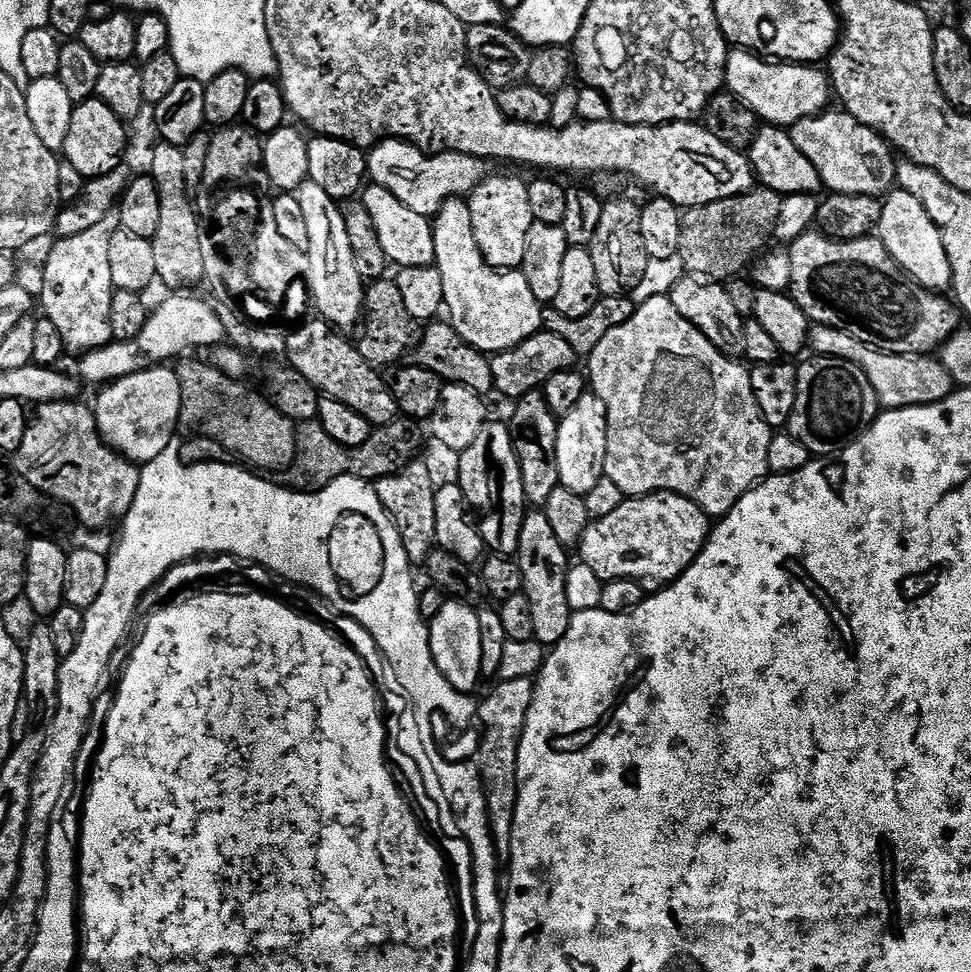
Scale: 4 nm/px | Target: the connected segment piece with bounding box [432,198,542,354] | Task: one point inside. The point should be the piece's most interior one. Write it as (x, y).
(494, 310)

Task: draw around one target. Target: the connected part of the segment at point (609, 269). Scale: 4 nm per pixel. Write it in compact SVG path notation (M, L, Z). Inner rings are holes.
M604 200L598 231L594 233L590 245L601 296L627 296L632 293L634 286L638 286L638 282L642 282L642 277L646 274L649 258L642 242L640 209L641 205L632 200Z

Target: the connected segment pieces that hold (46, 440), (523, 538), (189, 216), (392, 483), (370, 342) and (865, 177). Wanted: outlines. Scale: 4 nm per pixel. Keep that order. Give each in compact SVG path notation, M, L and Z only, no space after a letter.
M76 398L50 400L35 409L26 430L26 438L22 438L22 446L14 454L14 467L22 478L26 478L26 482L30 482L30 486L42 490L56 503L64 505L86 527L104 528L111 520L119 521L128 515L138 492L140 468L107 444L100 436L95 411L78 401Z
M529 511L522 522L518 559L524 579L523 593L530 598L530 611L534 617L534 638L545 646L555 646L566 638L566 630L570 630L574 615L570 601L566 599L566 578L570 567L568 556L569 549L558 542L544 511Z
M157 143L152 152L150 175L158 186L158 198L162 202L162 214L158 217L158 234L151 240L154 246L154 266L159 283L169 284L172 290L188 290L191 284L205 279L202 260L201 217L196 215L196 205L190 199L186 186L185 168L182 163L183 148Z
M420 463L407 464L401 472L384 476L374 484L382 506L396 523L396 529L402 538L402 546L408 555L408 563L413 566L423 565L428 555L437 547L434 498L438 484L437 481L432 481L431 470Z
M381 278L367 285L364 293L364 314L362 329L364 333L358 339L358 347L362 358L370 362L370 366L377 370L387 369L397 362L403 361L404 356L413 351L420 343L422 335L421 321L415 320L406 310L406 302L402 299L402 290L398 290L395 279Z
M825 110L818 116L802 118L796 124L791 125L790 135L794 146L798 146L798 150L802 154L806 154L806 158L810 158L810 162L814 162L814 168L820 174L820 183L825 189L828 188L829 193L837 196L883 197L896 184L898 160L893 149L883 136L879 136L870 126L858 122L858 118L854 118L849 112L843 110L832 111Z

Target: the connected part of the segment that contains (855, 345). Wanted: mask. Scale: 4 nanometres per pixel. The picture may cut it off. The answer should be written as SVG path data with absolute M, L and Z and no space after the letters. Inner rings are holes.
M815 325L810 332L810 348L817 356L837 356L857 364L870 378L874 394L880 400L881 409L917 408L927 404L937 404L952 395L954 385L950 370L935 355L907 356L883 352L880 348L871 348L866 342L854 338L837 328Z

